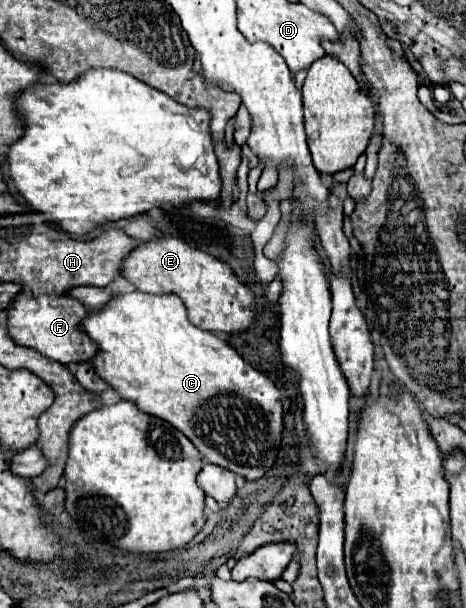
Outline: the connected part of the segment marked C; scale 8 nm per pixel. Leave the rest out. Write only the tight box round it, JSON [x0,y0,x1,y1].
[83,293,283,481]

